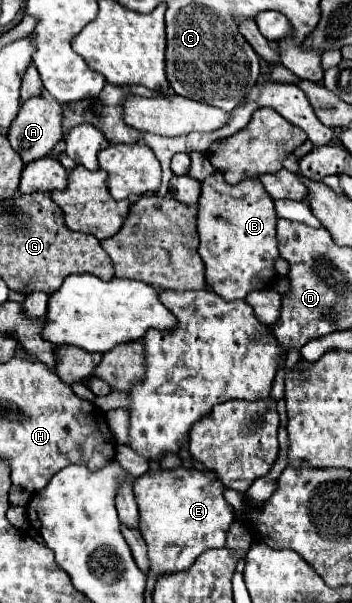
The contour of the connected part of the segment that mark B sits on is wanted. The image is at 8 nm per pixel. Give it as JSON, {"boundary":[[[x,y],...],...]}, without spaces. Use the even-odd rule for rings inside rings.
{"boundary":[[[218,172],[206,178],[206,182],[202,182],[202,194],[198,200],[198,238],[200,238],[198,254],[202,256],[206,266],[208,288],[212,288],[224,300],[246,298],[246,294],[252,290],[272,288],[268,284],[272,280],[276,282],[274,260],[280,256],[276,240],[276,222],[278,216],[274,210],[274,202],[266,194],[260,180],[254,178],[254,182],[240,182],[238,186],[230,186]]]}

